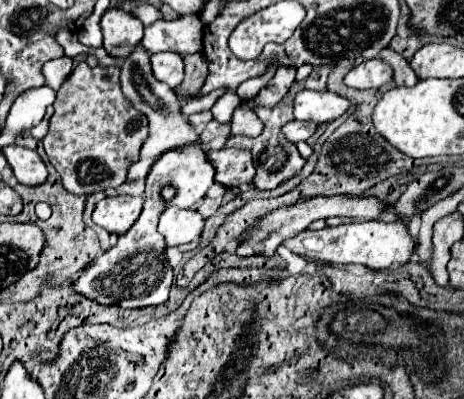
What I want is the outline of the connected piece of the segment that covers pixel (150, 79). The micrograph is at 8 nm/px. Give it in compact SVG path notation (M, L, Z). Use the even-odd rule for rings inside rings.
M137 46L133 56L121 64L121 88L123 88L123 94L131 100L131 104L149 118L149 138L141 146L139 162L135 162L135 166L131 166L129 174L127 174L127 182L145 180L151 166L155 164L155 158L159 158L165 150L183 148L189 142L195 142L199 136L197 136L197 130L189 124L187 116L181 114L181 102L175 96L175 92L169 86L163 86L151 74L149 54L147 54L147 50L143 50L143 46Z

